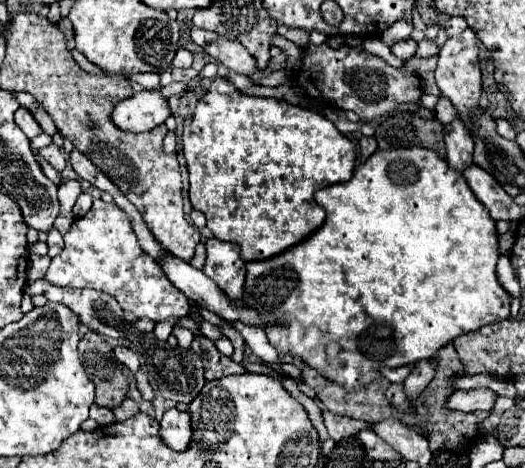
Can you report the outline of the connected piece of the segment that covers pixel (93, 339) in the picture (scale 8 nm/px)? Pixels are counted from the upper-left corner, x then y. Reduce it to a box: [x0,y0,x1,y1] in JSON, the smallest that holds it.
[78,333,128,409]

